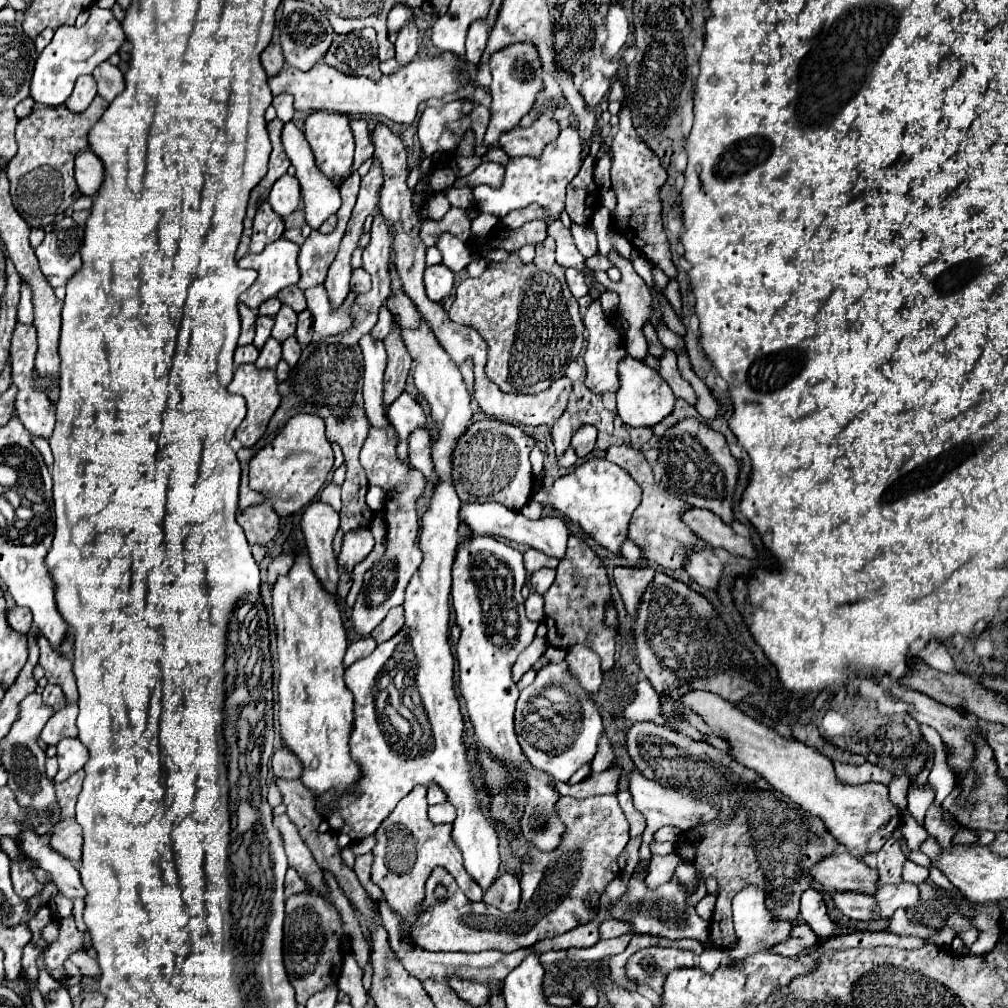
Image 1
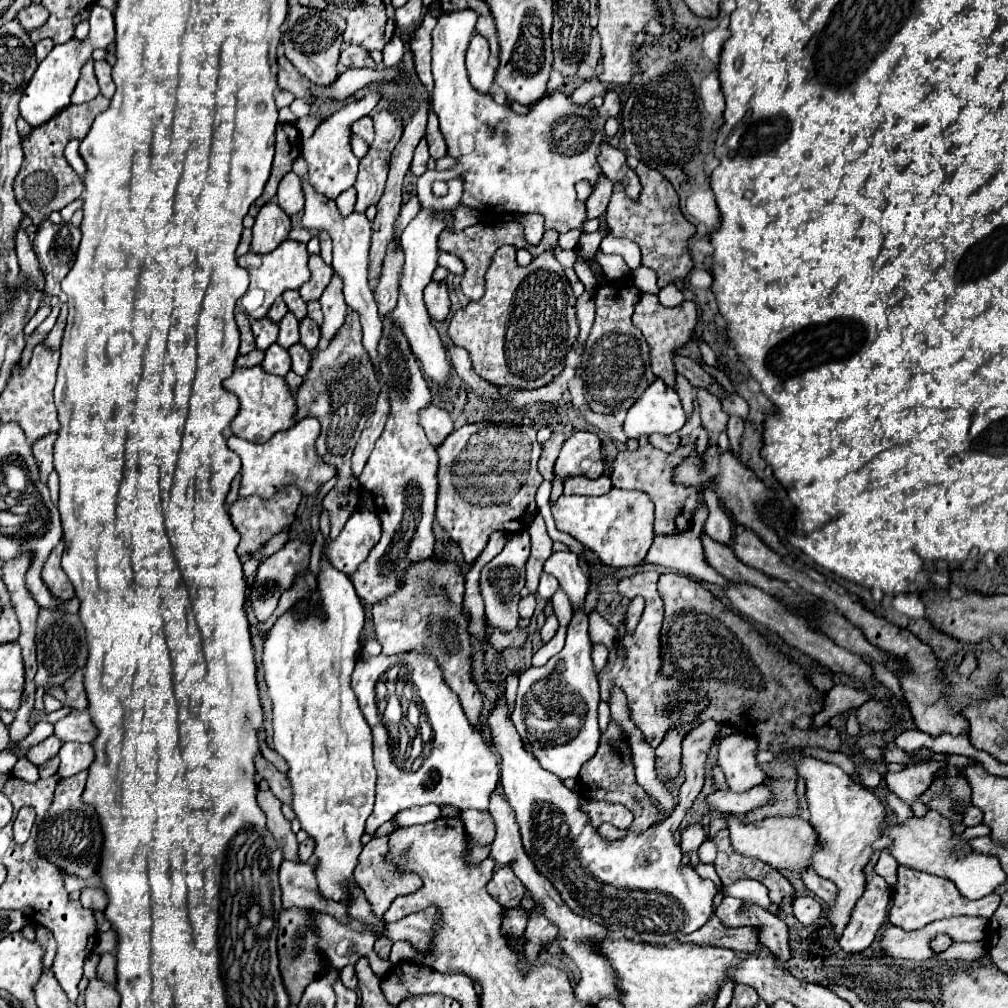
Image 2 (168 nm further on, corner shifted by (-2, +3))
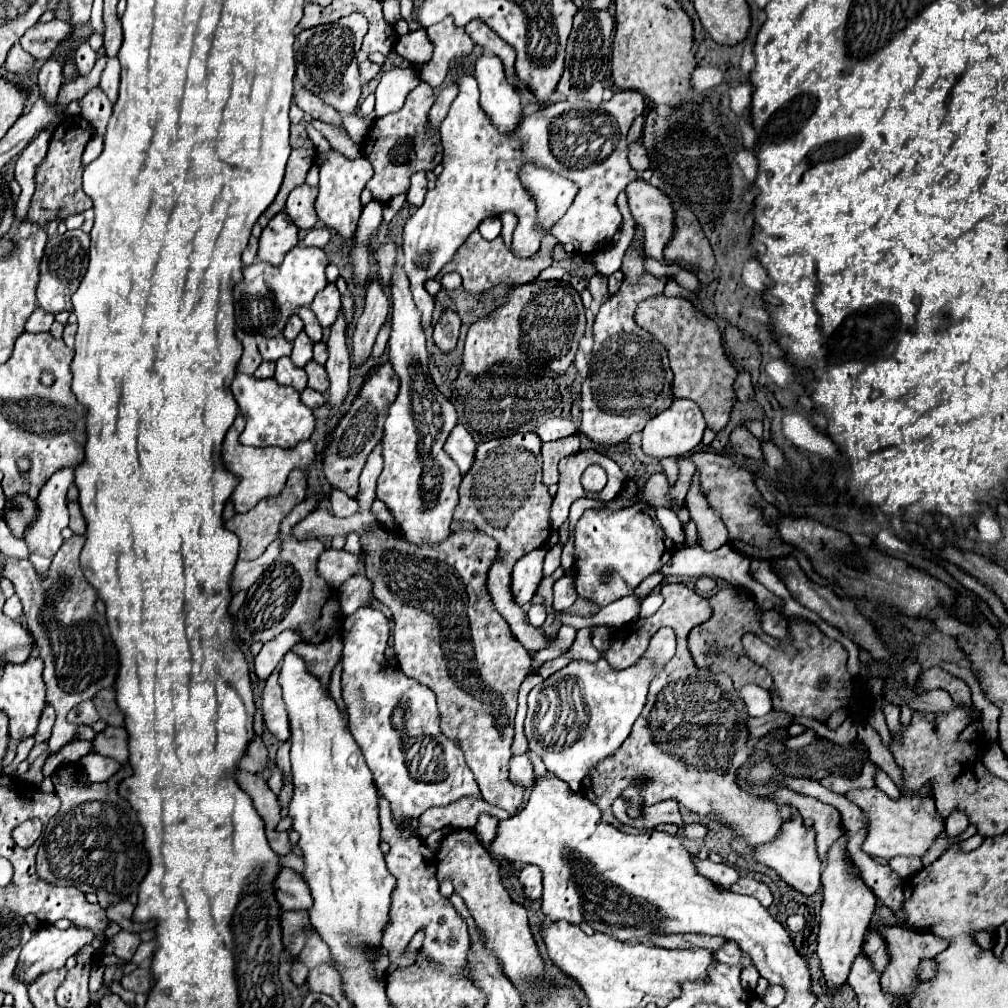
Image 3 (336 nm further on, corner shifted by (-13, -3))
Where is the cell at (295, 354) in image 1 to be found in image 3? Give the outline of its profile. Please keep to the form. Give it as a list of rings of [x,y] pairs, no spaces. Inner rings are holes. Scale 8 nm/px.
[[[311,360],[307,366],[305,366],[305,372],[309,376],[309,388],[317,390],[317,392],[327,392],[329,390],[329,378],[327,378],[327,372],[325,372],[325,366],[319,366],[315,360]]]

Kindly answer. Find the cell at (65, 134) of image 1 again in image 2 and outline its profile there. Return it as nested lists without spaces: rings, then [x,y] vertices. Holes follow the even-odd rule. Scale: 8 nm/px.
[[[98,94],[92,102],[78,104],[78,106],[76,104],[66,106],[62,112],[58,112],[48,122],[32,128],[28,136],[22,136],[24,162],[22,162],[18,176],[14,178],[14,194],[16,194],[16,202],[22,208],[22,212],[36,226],[42,224],[44,220],[48,220],[48,216],[54,210],[62,210],[66,204],[80,198],[80,194],[84,192],[84,182],[80,180],[80,176],[76,176],[72,166],[64,158],[64,146],[72,138],[84,138],[90,124],[94,122],[94,118],[100,112],[104,112],[108,106],[110,106],[110,100],[102,94]]]

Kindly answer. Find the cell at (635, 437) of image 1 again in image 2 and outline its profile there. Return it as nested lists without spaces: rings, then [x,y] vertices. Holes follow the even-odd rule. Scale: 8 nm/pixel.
[[[652,434],[652,436],[648,436],[648,442],[654,444],[656,448],[660,448],[662,452],[674,452],[678,442],[680,442],[680,436],[678,434],[668,434],[668,436]]]

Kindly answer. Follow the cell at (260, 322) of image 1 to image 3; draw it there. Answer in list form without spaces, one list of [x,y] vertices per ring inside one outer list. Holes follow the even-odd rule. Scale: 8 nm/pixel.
[[[283,336],[279,338],[261,338],[259,340],[259,352],[263,356],[263,360],[279,360],[283,356],[289,356],[293,350],[293,344],[287,342]]]

